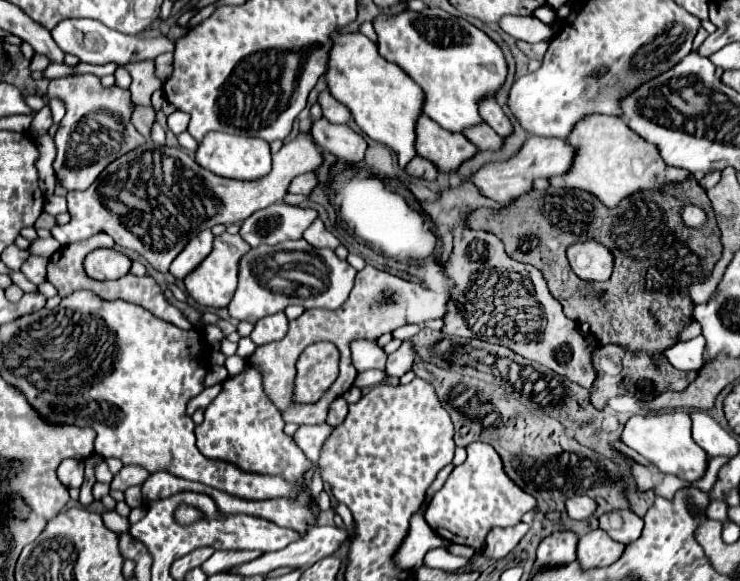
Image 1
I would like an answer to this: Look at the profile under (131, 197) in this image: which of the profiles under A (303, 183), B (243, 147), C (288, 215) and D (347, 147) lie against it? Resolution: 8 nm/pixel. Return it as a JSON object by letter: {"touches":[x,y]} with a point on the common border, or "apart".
{"A":{"touches":[298,176]},"B":{"touches":[232,178]},"C":{"touches":[260,210]},"D":{"touches":[314,141]}}

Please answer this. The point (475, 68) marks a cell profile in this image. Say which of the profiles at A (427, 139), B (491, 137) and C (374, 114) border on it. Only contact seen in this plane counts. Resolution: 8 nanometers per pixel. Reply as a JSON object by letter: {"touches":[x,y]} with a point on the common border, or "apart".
{"A":{"touches":[439,124]},"B":{"touches":[471,125]},"C":{"touches":[405,72]}}

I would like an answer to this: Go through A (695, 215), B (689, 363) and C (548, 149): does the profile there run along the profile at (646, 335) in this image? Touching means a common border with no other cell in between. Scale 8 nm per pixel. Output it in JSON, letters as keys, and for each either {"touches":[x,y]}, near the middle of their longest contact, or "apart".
{"A":{"touches":[699,208]},"B":{"touches":[667,348]},"C":{"touches":[517,197]}}

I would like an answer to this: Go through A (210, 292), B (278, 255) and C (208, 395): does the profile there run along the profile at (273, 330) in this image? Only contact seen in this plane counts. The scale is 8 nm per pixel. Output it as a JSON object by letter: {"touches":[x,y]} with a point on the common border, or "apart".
{"A":"apart","B":{"touches":[267,316]},"C":"apart"}

